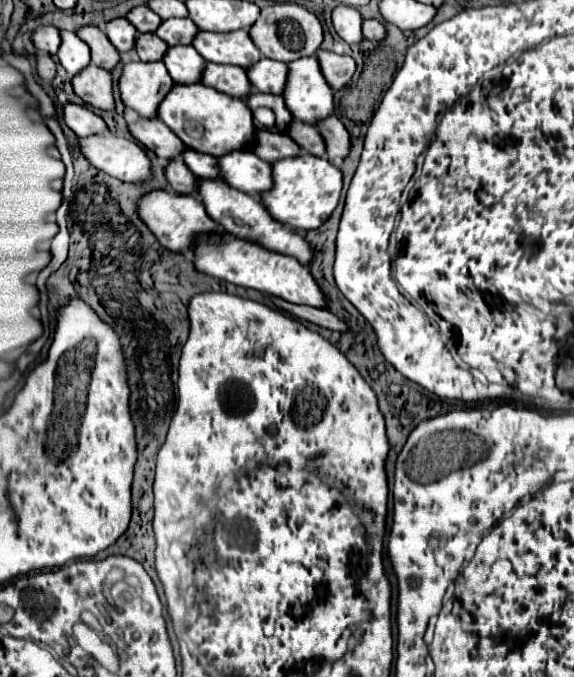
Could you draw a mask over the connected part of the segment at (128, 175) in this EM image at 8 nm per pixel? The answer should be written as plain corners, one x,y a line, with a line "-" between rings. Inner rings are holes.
107,133
81,139
79,147
91,165
111,177
117,177
125,183
147,183
153,179
151,159
135,141
119,139

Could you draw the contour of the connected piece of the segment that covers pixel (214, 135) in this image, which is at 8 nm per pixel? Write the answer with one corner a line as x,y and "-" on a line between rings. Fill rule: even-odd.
203,83
175,85
167,99
159,105
159,119
189,147
199,153
223,157
231,151
255,149
255,125
253,113
243,99
231,99

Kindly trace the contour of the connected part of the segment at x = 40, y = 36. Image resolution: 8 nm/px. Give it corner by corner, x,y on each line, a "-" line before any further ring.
41,27
33,33
31,39
37,49
47,51
49,55
55,55
61,45
61,35
59,35
59,29
55,29
55,27

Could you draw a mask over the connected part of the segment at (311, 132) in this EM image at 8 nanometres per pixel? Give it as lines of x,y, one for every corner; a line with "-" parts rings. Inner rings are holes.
293,121
289,125
289,137
309,155
315,157
323,157
325,155
325,141
321,137
321,133
317,131
317,127
307,127
307,123
299,123

